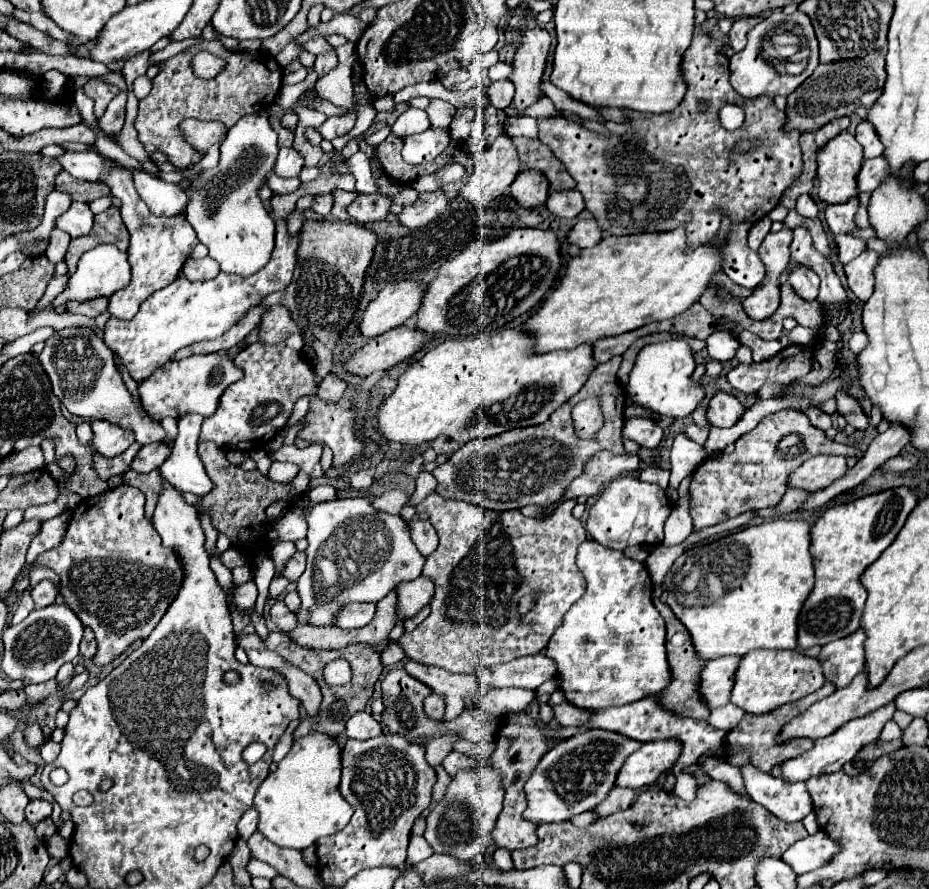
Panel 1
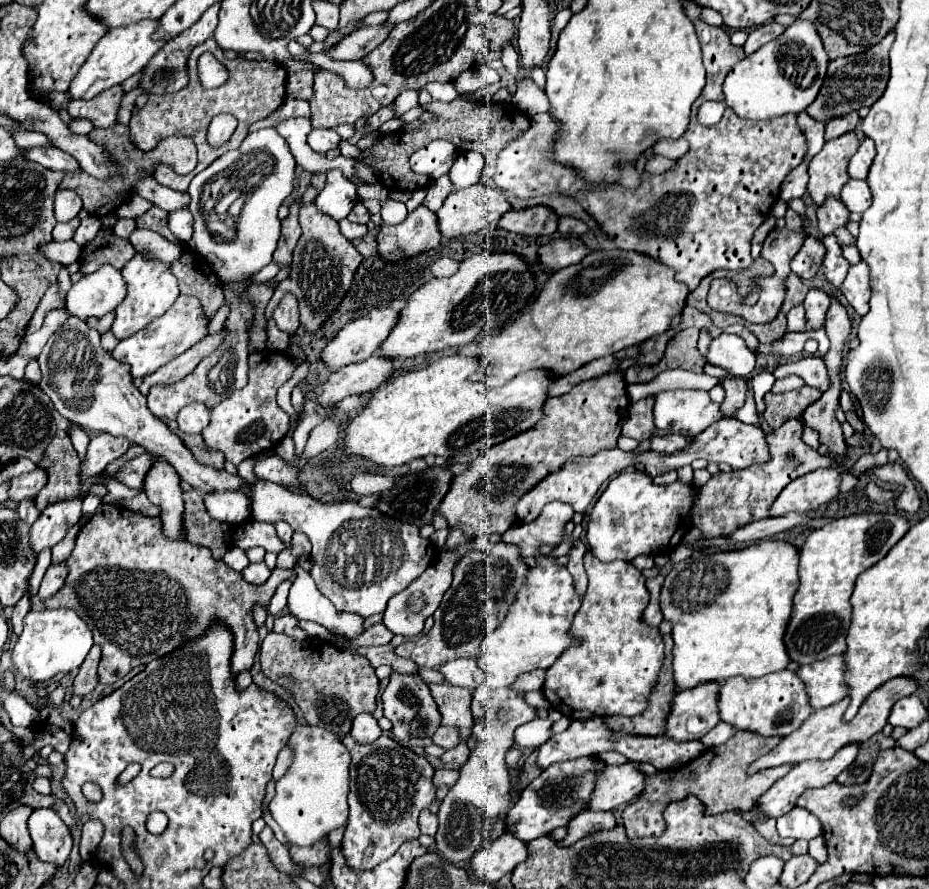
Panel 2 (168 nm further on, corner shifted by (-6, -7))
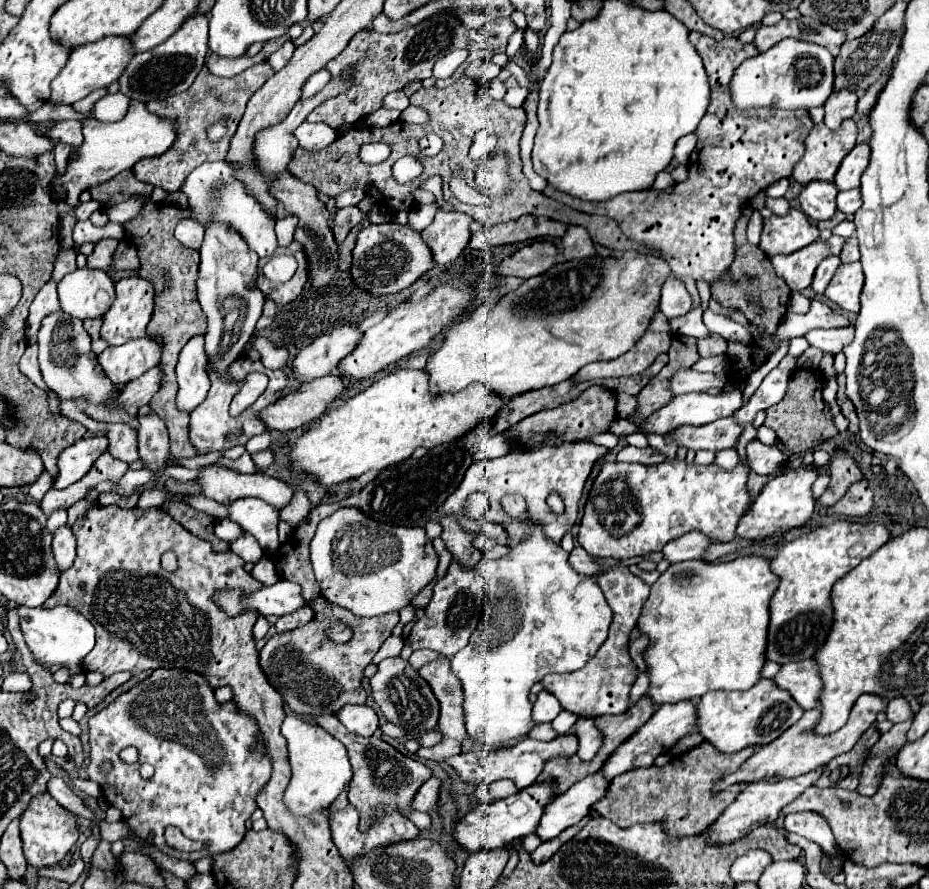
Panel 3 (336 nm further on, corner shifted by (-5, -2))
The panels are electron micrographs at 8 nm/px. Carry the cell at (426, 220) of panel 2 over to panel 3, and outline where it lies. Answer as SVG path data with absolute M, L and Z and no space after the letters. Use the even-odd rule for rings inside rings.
M396 222L386 224L370 224L362 228L352 250L352 266L350 276L356 288L380 298L396 294L404 288L410 288L420 276L432 270L432 252L424 242L420 242L420 232L414 232Z

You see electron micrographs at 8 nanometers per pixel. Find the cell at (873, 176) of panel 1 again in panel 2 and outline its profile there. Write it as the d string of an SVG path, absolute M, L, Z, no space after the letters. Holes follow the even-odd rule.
M851 179L847 187L841 191L841 201L849 207L849 211L863 213L871 203L871 189L865 179Z

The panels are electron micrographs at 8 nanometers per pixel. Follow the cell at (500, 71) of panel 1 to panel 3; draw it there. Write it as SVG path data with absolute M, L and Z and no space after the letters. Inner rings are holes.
M488 61L476 67L472 72L468 72L468 76L476 81L482 78L489 82L496 78L501 70L502 68L500 66Z

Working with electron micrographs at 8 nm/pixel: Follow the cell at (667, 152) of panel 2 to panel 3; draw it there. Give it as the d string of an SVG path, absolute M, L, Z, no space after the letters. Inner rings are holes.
M688 134L688 136L684 136L684 138L680 138L680 140L676 142L674 154L676 154L676 160L678 160L680 164L686 164L686 162L688 162L688 156L690 156L690 152L694 150L696 140L698 140L696 134Z

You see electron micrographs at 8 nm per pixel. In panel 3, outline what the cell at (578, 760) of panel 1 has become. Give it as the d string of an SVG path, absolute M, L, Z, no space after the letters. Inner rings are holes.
M532 784L504 800L478 806L478 808L470 810L462 820L458 820L456 828L452 830L452 836L458 842L458 846L468 852L494 850L500 846L508 846L508 844L512 844L512 840L524 838L536 830L536 826L544 814L544 806L548 806L548 802L552 802L552 798L556 798L554 788L556 786Z

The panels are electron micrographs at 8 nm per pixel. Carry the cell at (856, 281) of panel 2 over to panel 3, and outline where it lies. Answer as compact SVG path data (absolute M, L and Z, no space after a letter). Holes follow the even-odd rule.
M860 262L842 264L832 276L824 296L838 304L846 312L860 312L860 292L864 286L864 274Z

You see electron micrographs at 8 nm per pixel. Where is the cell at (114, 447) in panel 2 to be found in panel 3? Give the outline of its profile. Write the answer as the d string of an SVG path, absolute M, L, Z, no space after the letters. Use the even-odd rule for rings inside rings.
M94 436L94 438L82 438L76 444L68 446L58 456L58 476L54 482L56 490L62 490L74 482L78 482L90 468L92 462L104 452L108 446L108 438Z

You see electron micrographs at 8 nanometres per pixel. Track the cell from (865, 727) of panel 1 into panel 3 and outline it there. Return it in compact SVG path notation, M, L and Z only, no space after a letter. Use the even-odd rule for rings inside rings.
M820 770L812 772L812 774L802 774L796 778L786 778L784 782L758 782L758 784L748 784L740 796L724 810L724 814L708 826L708 842L712 844L730 844L740 840L742 836L746 836L748 832L752 832L758 826L764 824L772 824L778 816L780 810L790 804L800 792L804 792L808 786L812 786L812 782L820 776Z

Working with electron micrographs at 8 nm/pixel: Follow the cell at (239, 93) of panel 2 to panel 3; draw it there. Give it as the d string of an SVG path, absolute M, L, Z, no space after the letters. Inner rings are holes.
M260 62L260 64L254 64L250 66L248 70L244 70L242 74L238 76L232 76L232 78L220 78L220 76L214 76L210 74L206 68L196 76L194 84L176 94L176 96L168 96L164 100L152 100L148 102L148 110L156 112L156 114L164 114L168 118L176 118L176 126L180 126L180 138L176 140L176 146L172 146L172 150L168 150L168 154L162 154L162 158L144 158L140 162L136 162L136 166L132 168L134 176L140 180L140 182L148 182L152 186L160 186L168 192L176 192L184 178L194 170L198 168L200 164L204 162L218 162L218 160L224 160L224 154L228 152L228 142L230 138L234 136L236 128L238 128L238 122L246 110L246 104L250 100L250 96L270 78L274 76L274 70L268 62ZM226 118L226 128L228 132L212 142L208 140L206 136L206 128L218 120Z

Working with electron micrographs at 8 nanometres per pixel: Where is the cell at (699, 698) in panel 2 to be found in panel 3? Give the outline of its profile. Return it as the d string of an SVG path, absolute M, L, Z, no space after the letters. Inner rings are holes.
M678 702L676 706L660 706L652 718L640 726L640 730L636 730L626 742L622 742L622 746L616 748L616 752L604 762L604 766L600 768L600 772L604 774L604 778L608 782L612 782L618 774L624 774L628 770L634 770L634 768L642 768L642 766L652 766L654 758L668 752L682 736L690 734L690 732L696 732L694 728L694 714L696 714L696 706L694 702Z

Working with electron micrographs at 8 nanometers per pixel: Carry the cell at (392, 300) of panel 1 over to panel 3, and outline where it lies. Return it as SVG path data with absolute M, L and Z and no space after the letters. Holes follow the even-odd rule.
M356 324L340 326L332 334L324 334L316 338L310 346L302 348L292 362L294 378L298 382L312 382L326 374L332 374L338 362L352 352L356 342L360 340L360 330Z

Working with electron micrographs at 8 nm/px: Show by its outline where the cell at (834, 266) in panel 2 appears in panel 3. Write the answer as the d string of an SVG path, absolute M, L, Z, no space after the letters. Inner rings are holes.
M832 256L832 258L822 260L820 266L818 266L816 272L814 272L814 280L812 280L810 288L812 288L816 294L822 294L822 292L826 290L828 282L832 280L832 276L834 276L834 272L836 272L838 266L840 266L840 258L838 258L838 256Z

